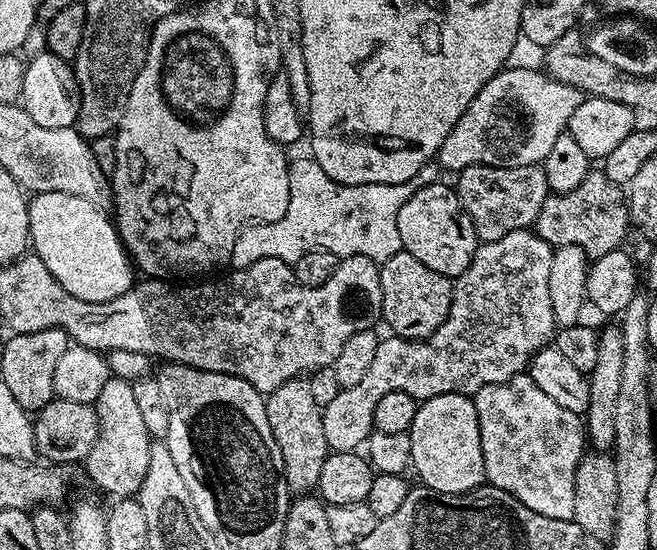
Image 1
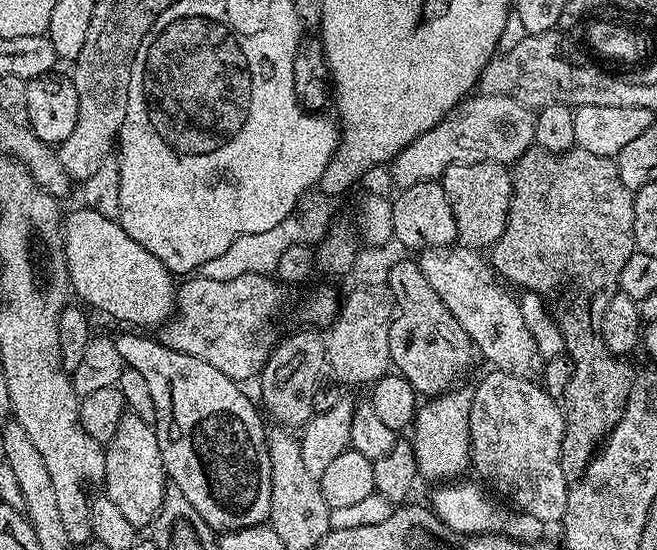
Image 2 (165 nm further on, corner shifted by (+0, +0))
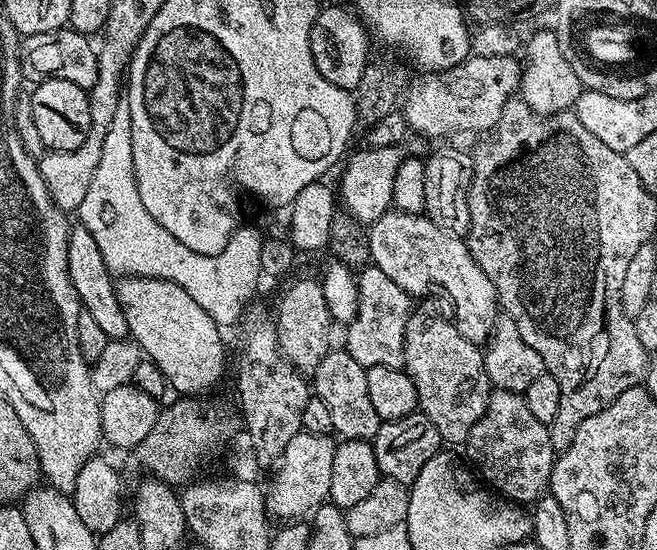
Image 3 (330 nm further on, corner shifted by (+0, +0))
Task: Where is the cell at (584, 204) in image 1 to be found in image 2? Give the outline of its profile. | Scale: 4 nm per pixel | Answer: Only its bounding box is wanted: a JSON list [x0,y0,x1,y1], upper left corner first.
[490,146,637,482]

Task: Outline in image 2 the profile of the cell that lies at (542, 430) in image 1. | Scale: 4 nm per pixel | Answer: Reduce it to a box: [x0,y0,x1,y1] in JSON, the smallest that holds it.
[470,371,570,525]

